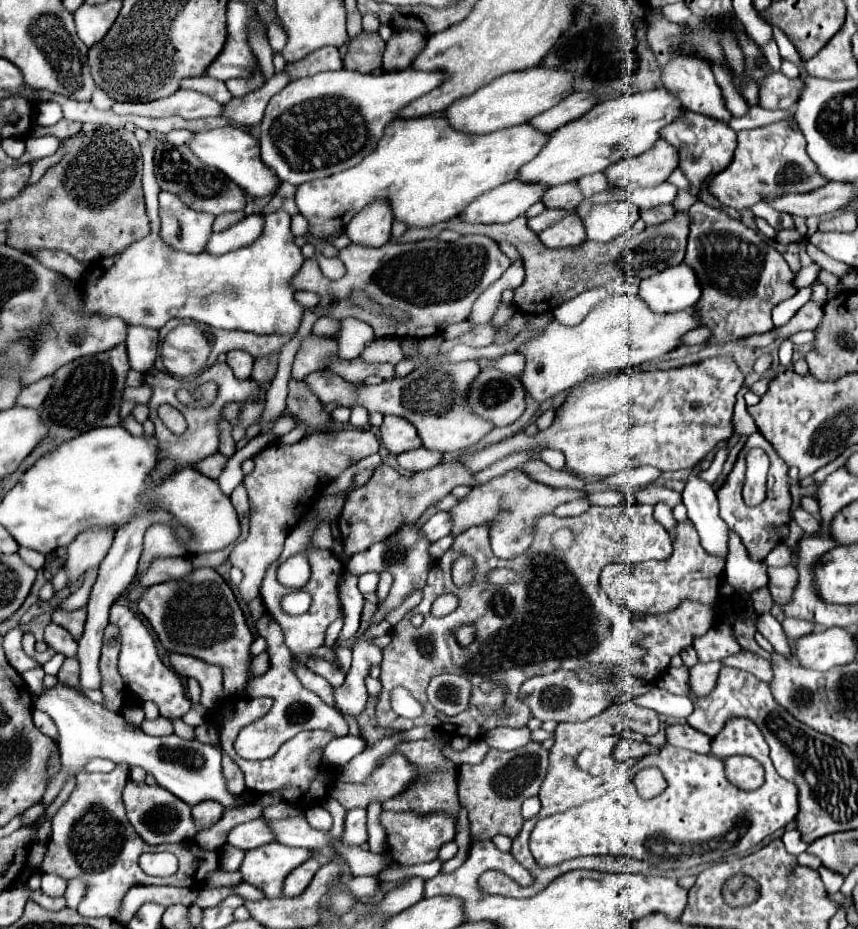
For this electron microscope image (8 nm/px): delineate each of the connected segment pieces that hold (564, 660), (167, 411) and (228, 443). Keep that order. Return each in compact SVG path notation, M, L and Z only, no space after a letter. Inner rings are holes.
M632 504L632 518L626 516L624 506L590 506L588 512L574 518L544 514L536 520L536 534L528 552L512 560L500 560L492 554L488 530L490 524L482 524L472 526L456 536L454 546L434 562L428 574L428 582L424 586L422 602L392 628L392 642L388 644L388 648L384 648L380 674L384 690L376 706L376 718L382 728L398 732L410 730L414 726L442 728L448 720L444 714L434 710L434 706L430 706L426 698L426 688L430 678L446 672L460 674L472 682L472 702L470 708L464 710L464 714L450 716L450 730L438 732L478 740L496 726L526 726L532 714L518 700L518 690L528 678L564 668L578 672L578 676L586 680L586 676L590 674L584 670L584 662L606 662L604 650L612 646L612 634L630 634L630 618L634 616L628 610L620 610L612 602L604 600L600 592L598 578L602 568L612 562L670 558L672 550L668 532L652 516L652 506L640 504ZM558 528L570 528L574 534L574 542L568 552L562 552L552 544L552 534ZM464 554L472 556L476 562L476 582L468 588L456 588L450 576L450 568L452 562ZM494 568L516 570L520 574L520 580L516 584L490 586L486 582L486 576ZM482 592L490 592L492 598L480 598ZM440 594L454 594L460 604L452 614L436 618L430 614L430 608ZM412 614L424 616L424 624L420 628L414 628L410 624ZM462 624L472 624L476 628L476 638L470 646L460 646L456 642L454 628ZM486 680L494 680L496 688L490 692L482 692L480 684ZM396 686L406 688L424 706L422 716L400 718L394 714L390 706L390 692ZM504 690L510 690L510 694L504 694ZM478 706L508 708L508 712L492 712L484 716L480 710L476 710Z
M160 406L158 409L158 414L162 418L162 422L174 430L176 434L182 434L182 430L186 430L186 420L182 418L182 414L178 410L174 410L172 406Z
M224 420L224 422L222 422L222 434L220 434L220 436L222 436L222 442L220 442L220 448L218 448L218 450L220 450L222 454L226 454L226 456L232 456L232 454L236 452L230 432L232 432L232 426Z

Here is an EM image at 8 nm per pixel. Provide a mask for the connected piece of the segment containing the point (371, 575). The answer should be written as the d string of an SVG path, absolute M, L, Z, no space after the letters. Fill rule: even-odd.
M366 572L360 576L360 592L366 594L366 592L374 592L376 590L376 584L380 580L380 574L378 572Z

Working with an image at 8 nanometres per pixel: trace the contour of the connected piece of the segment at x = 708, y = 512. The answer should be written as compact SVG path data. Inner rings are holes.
M696 464L688 476L686 488L682 492L682 502L688 510L688 520L696 526L700 534L700 542L710 554L718 554L720 558L728 556L728 532L730 528L718 514L716 490L712 484L700 478L700 464Z

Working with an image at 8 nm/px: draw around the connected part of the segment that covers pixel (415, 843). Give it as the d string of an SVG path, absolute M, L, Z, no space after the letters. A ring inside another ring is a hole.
M382 810L380 824L386 832L386 854L392 862L410 866L410 864L424 864L438 858L440 846L454 840L456 834L456 818L448 814L432 812L432 814L414 814L414 812L394 812Z

